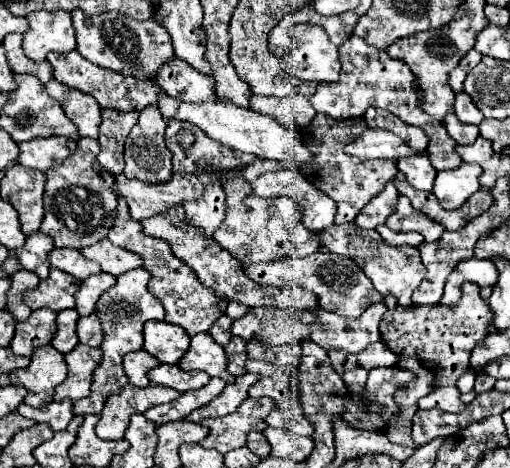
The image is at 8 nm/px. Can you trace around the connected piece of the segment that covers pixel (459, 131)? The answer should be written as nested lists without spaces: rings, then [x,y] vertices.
[[[447,114],[447,118],[443,120],[449,136],[457,142],[457,144],[471,144],[473,140],[477,140],[479,136],[479,128],[477,126],[469,126],[469,124],[461,124],[455,114]]]

